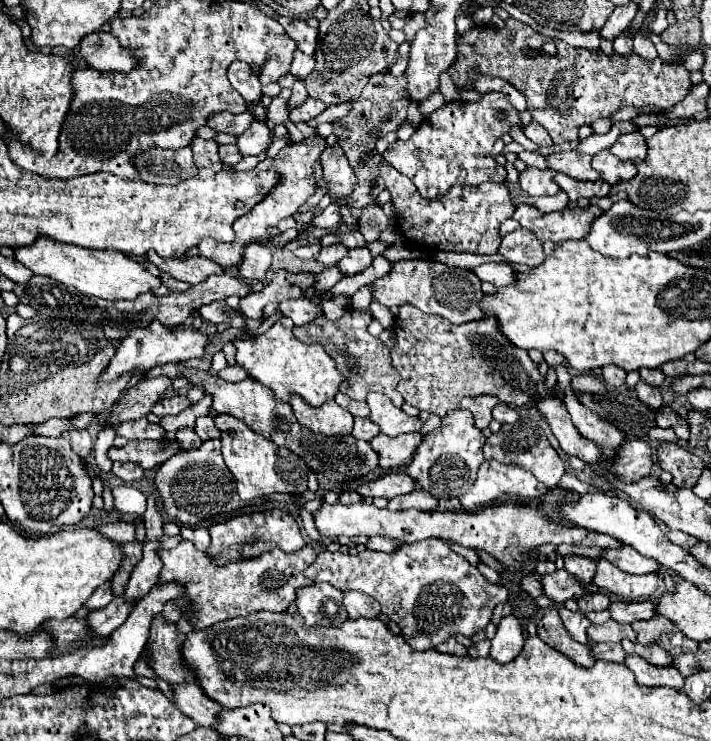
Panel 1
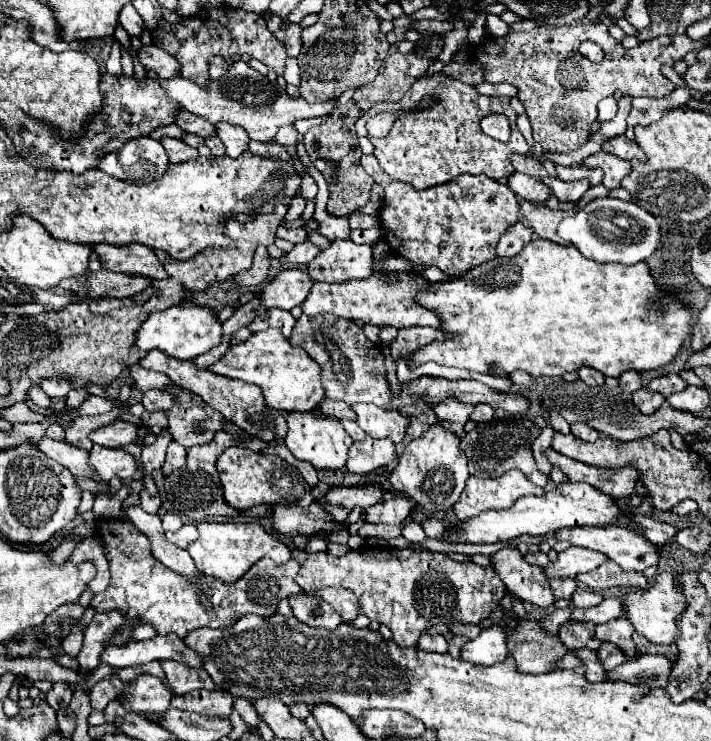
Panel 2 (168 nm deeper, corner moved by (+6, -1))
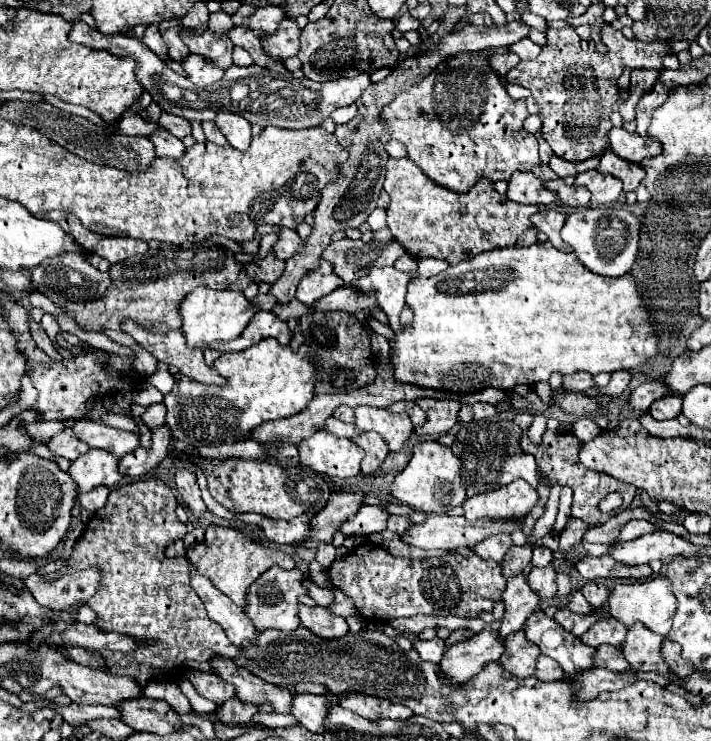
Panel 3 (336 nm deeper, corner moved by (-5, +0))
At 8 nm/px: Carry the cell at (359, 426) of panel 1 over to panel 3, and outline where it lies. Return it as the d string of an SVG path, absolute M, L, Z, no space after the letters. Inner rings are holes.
M335 417L327 419L327 423L325 423L323 429L331 431L331 433L335 433L335 435L339 435L339 437L357 437L359 433L363 433L363 431L357 429L353 423L343 423L343 421L335 419Z

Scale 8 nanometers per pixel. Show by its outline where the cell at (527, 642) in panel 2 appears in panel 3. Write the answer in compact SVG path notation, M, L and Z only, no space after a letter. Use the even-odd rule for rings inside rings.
M519 629L517 633L511 633L505 639L505 645L507 645L507 653L499 659L503 669L519 679L531 677L535 673L535 663L541 653L539 647L535 647L531 641L527 641L523 629Z

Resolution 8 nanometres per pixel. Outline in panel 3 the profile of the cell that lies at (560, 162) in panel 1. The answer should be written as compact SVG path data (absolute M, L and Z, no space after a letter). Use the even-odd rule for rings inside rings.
M601 171L579 173L575 177L575 185L583 185L591 191L591 205L611 205L621 195L621 181Z

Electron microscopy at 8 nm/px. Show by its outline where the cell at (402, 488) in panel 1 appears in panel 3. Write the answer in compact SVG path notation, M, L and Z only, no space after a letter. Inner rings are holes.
M335 491L331 493L327 505L315 515L315 521L311 521L311 527L315 529L315 537L307 541L307 547L315 547L317 543L331 541L335 529L349 517L353 517L361 507L363 507L363 497L361 493L345 493L345 491Z

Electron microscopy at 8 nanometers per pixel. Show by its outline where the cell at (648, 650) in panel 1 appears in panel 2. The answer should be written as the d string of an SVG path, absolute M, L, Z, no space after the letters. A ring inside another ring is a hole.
M604 642L596 652L598 652L598 658L600 658L604 670L608 670L608 672L628 660L618 646L612 646L612 642Z

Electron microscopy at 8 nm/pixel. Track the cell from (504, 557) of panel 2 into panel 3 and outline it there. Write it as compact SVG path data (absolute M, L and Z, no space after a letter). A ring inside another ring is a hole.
M499 535L499 537L489 537L487 541L481 541L477 547L473 547L475 555L483 557L483 559L493 559L497 563L501 563L505 559L505 555L511 549L511 537L507 535Z

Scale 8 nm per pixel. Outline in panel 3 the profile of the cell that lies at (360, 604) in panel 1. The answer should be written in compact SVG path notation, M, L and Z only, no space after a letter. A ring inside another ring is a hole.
M305 581L305 587L307 587L307 591L309 591L309 597L311 597L317 605L321 605L321 607L333 605L333 591L331 591L329 587L319 587L319 585L307 583L307 581Z

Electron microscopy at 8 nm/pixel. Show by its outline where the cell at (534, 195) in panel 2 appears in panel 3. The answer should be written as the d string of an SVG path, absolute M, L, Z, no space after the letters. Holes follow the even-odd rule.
M513 173L509 179L507 197L519 203L533 203L539 207L549 207L557 201L557 193L545 189L543 181L533 173Z

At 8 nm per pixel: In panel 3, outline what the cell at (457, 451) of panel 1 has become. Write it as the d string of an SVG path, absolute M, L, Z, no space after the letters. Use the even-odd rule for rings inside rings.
M423 441L413 447L413 457L409 465L393 479L389 491L399 503L413 507L415 511L423 511L427 515L437 513L445 515L453 507L461 505L467 499L463 477L463 459L451 451L451 447L441 445L439 441Z

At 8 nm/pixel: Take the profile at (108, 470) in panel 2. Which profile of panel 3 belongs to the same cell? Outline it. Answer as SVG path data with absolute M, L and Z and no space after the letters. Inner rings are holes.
M89 449L83 457L75 459L69 473L79 483L79 491L85 493L97 485L117 485L123 479L119 471L119 457L105 449Z

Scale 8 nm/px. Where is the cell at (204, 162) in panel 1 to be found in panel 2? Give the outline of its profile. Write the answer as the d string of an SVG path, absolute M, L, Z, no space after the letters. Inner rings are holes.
M162 138L160 142L166 146L170 162L186 162L186 160L192 160L192 158L198 156L198 150L196 150L196 148L186 146L186 144L184 144L182 140L178 140L178 138Z

